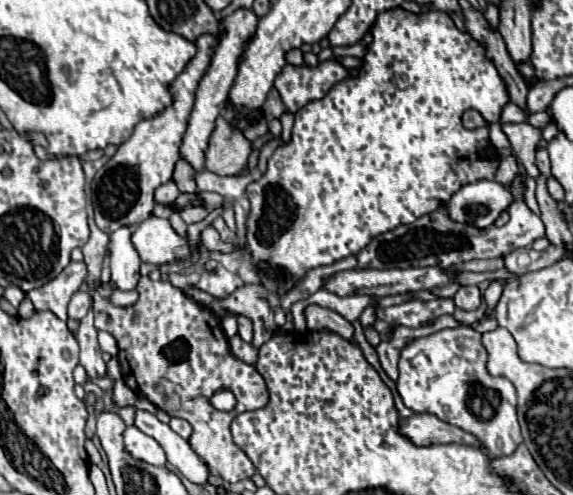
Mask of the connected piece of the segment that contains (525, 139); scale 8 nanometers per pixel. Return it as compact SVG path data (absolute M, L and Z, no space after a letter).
M510 123L502 127L504 133L510 139L512 149L518 153L528 177L540 177L540 171L534 163L534 153L536 153L536 145L540 141L540 129L528 125L528 123Z

